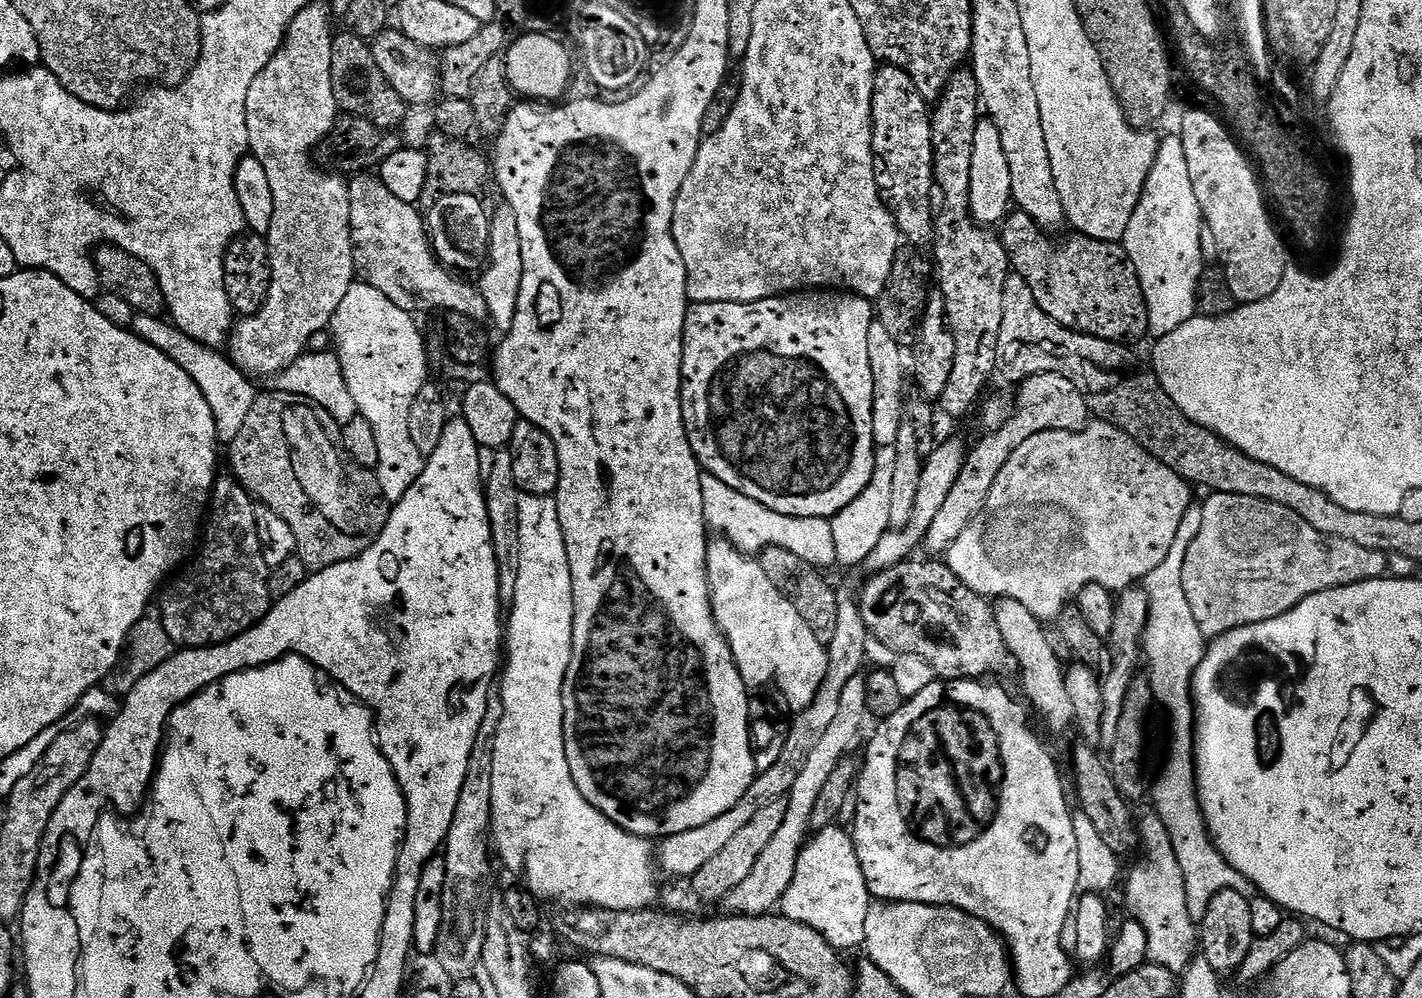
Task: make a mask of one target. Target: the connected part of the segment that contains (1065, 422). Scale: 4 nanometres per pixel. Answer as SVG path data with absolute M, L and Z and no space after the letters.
M1047 372L1037 376L1029 376L1019 385L1020 393L1016 396L1016 409L1011 409L1007 420L1000 428L989 431L988 437L969 451L964 458L964 471L960 473L958 482L954 482L954 490L946 497L942 510L934 518L930 530L922 545L928 554L947 553L954 542L958 542L958 534L966 530L966 526L982 510L986 498L990 494L990 486L994 486L994 478L998 478L998 470L1006 466L1006 458L1026 442L1026 438L1034 438L1043 432L1081 432L1089 423L1090 413L1084 395L1062 374Z

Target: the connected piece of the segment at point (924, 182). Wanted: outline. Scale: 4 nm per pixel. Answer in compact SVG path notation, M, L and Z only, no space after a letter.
M892 64L877 67L872 95L872 151L888 171L892 185L886 188L886 203L901 237L912 246L933 239L934 215L930 210L932 171L932 118L929 101L918 94L918 86L906 70Z

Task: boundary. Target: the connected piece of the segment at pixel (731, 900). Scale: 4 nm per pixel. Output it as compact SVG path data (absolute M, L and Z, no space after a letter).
M863 675L850 678L850 682L846 682L846 690L842 690L842 703L838 705L838 714L834 717L834 722L830 722L826 734L822 734L822 738L814 745L814 750L810 750L810 758L806 758L798 779L788 791L788 809L786 818L782 818L782 826L778 826L774 838L770 838L770 843L766 845L766 850L762 850L754 870L750 870L750 874L738 886L734 886L734 890L730 890L726 897L729 913L762 916L771 913L775 909L772 907L775 904L777 907L783 901L790 882L794 882L800 851L810 836L810 814L814 814L818 794L824 789L830 774L834 774L834 766L838 766L838 762L842 762L853 751L848 745L848 736L853 736L857 741L861 739L860 727L864 724L864 718L869 715L867 686L868 681Z

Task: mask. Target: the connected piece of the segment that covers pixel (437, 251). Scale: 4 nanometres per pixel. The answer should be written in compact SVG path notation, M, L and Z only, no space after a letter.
M450 194L436 203L426 214L426 231L432 245L432 253L436 259L449 270L457 273L479 273L488 263L488 247L491 238L491 222L487 211L484 212L483 201L477 196L470 194Z

